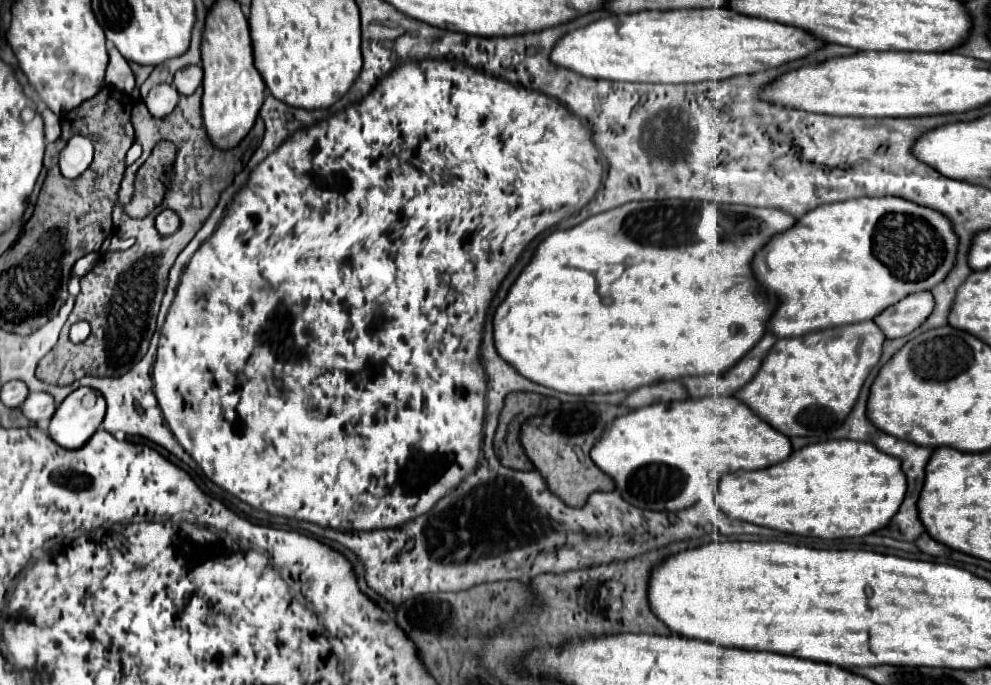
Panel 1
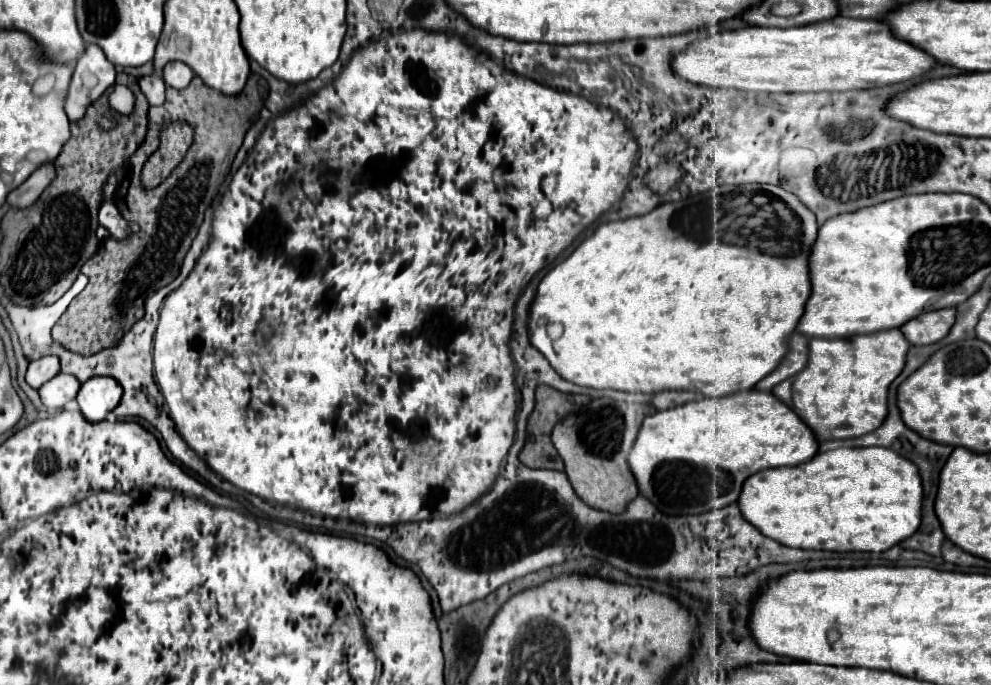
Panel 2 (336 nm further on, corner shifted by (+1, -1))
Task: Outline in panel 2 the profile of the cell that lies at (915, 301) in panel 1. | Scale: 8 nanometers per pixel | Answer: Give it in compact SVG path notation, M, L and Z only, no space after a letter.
M939 309L911 319L901 327L911 345L931 345L941 341L955 323L955 309Z

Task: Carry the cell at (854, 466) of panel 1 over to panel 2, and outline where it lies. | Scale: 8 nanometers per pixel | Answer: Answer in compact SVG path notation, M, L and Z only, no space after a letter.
M841 447L817 453L811 461L795 467L765 469L751 475L741 491L739 509L743 517L763 535L797 549L817 551L867 551L881 553L909 539L921 523L923 483L919 469L909 459L887 447Z

